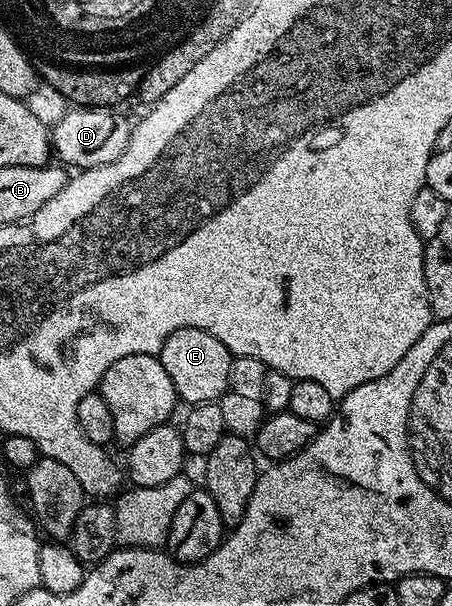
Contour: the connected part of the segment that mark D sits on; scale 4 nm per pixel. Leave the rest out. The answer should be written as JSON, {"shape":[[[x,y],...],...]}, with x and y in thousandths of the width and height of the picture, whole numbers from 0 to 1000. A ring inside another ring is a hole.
{"shape":[[[241,177],[159,178],[115,208],[111,233],[117,252],[146,274],[168,281],[223,276],[250,269],[270,251],[292,223],[294,203],[281,201],[259,180]]]}

